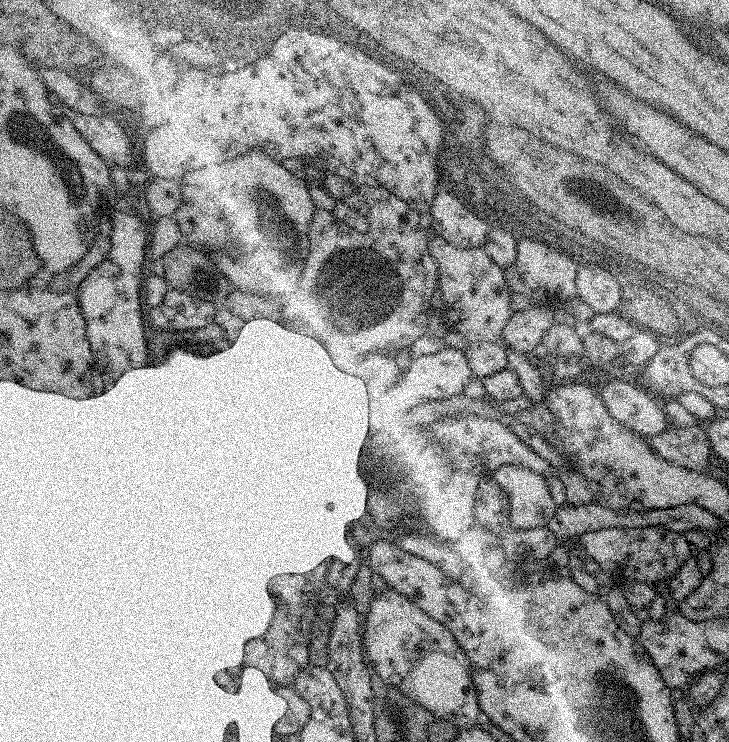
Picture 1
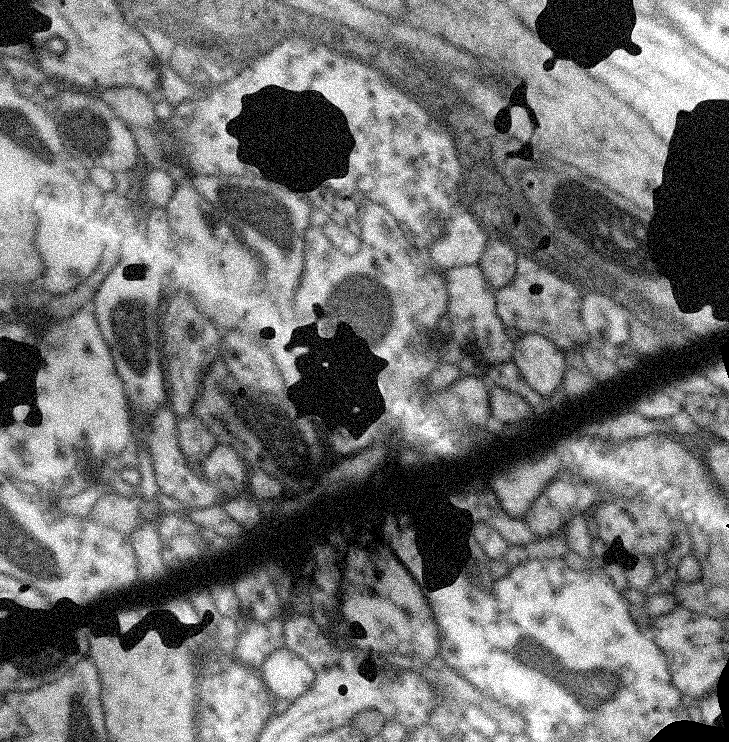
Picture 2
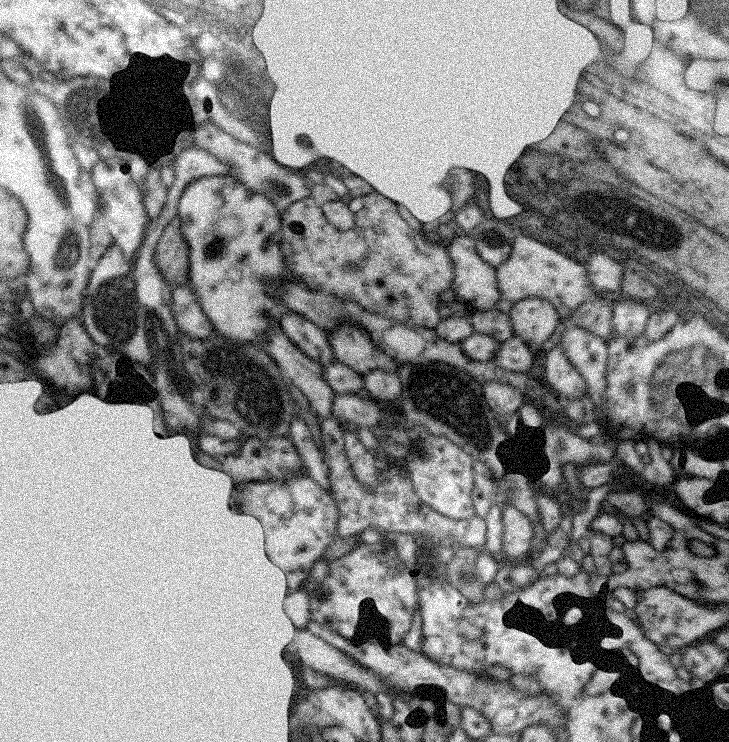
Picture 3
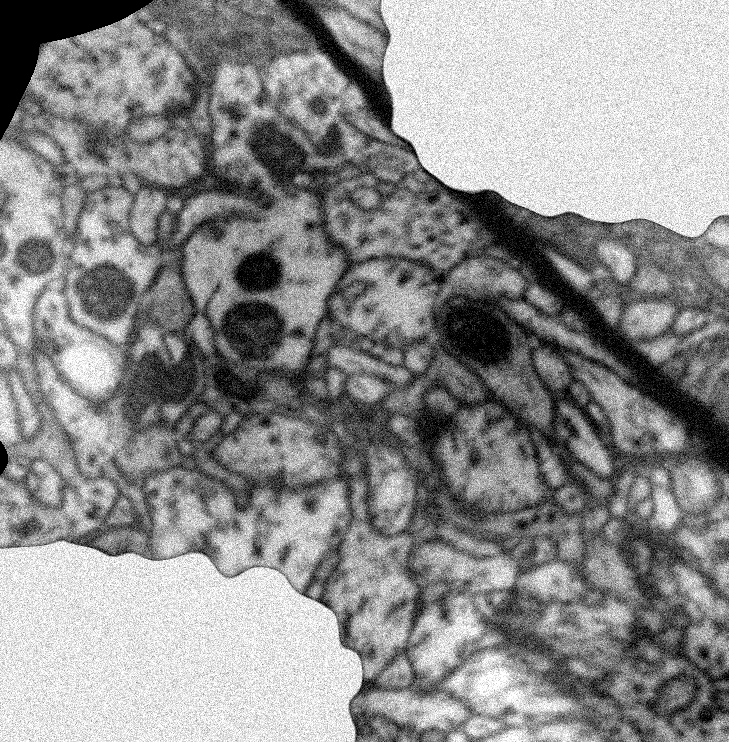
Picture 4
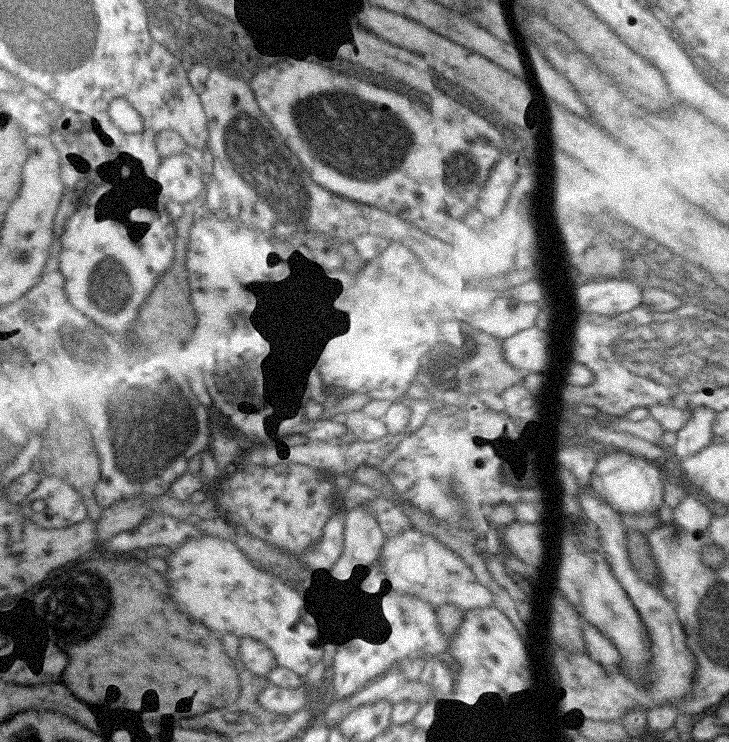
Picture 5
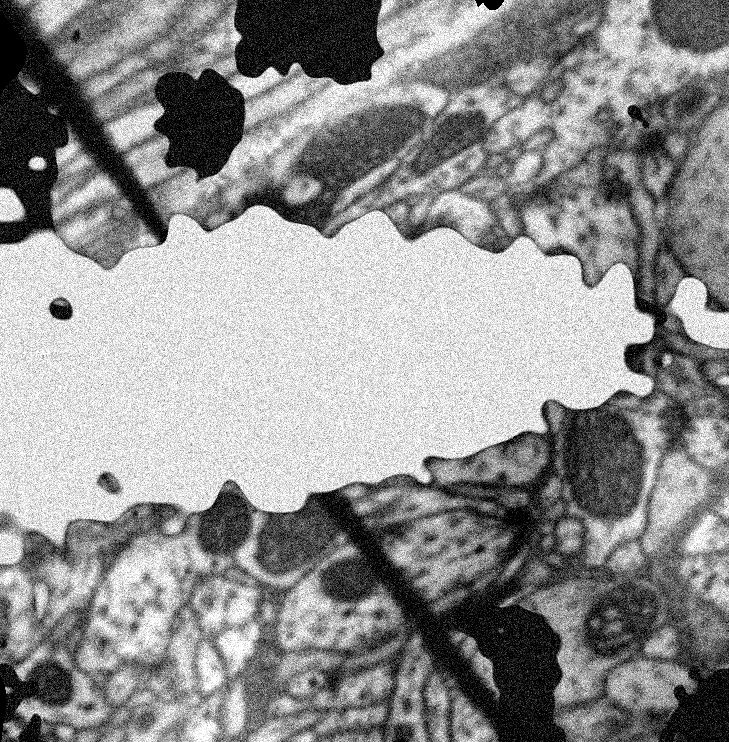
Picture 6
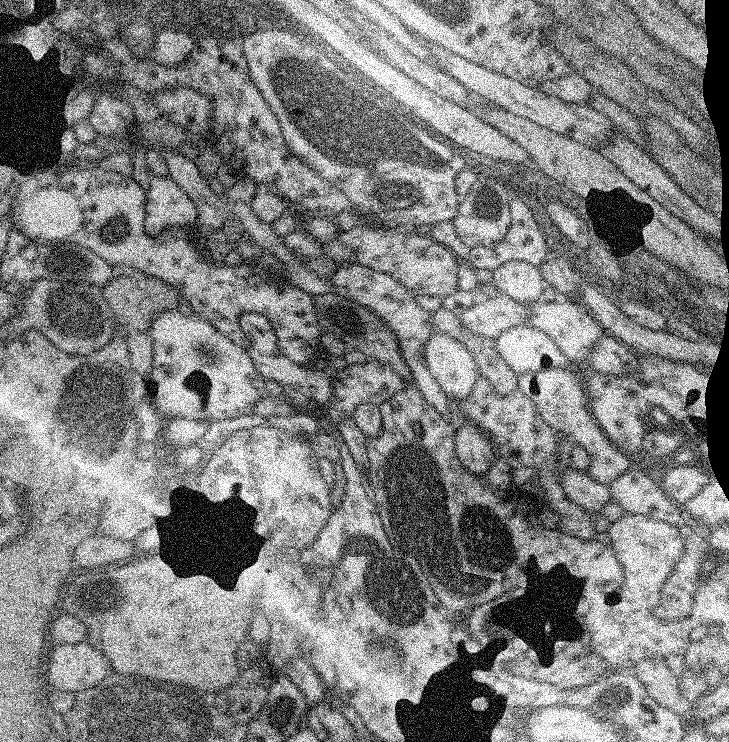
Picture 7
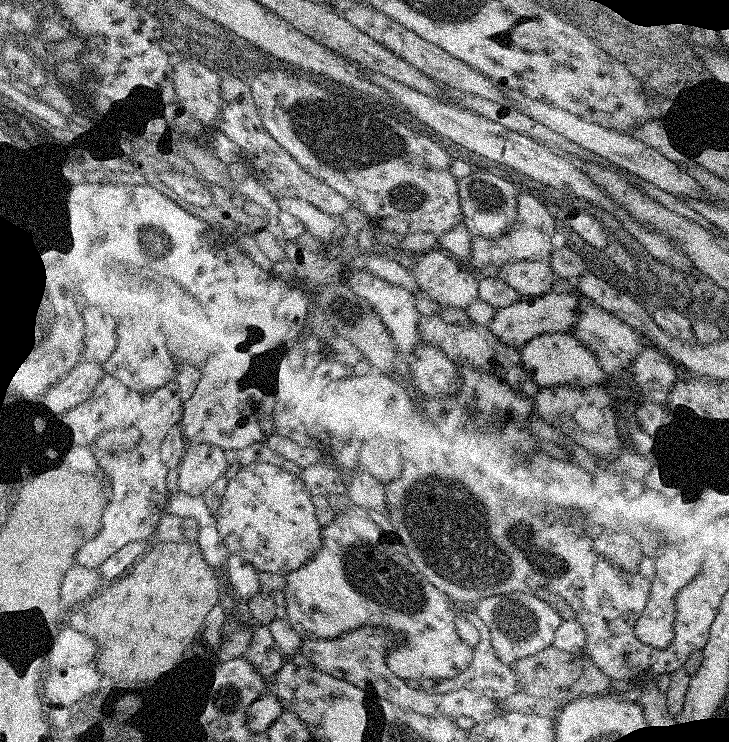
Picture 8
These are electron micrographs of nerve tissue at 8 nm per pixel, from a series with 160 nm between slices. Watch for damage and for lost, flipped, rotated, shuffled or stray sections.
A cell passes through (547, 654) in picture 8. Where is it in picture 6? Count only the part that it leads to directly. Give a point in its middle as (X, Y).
(180, 646)

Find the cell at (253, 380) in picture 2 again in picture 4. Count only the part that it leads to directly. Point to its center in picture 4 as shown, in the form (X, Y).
(203, 334)

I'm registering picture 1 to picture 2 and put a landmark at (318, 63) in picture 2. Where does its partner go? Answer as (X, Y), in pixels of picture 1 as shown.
(322, 53)

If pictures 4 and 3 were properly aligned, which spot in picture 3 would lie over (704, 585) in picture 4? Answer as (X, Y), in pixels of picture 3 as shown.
(632, 584)

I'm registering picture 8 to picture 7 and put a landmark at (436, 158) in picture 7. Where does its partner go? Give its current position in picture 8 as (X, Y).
(423, 152)

